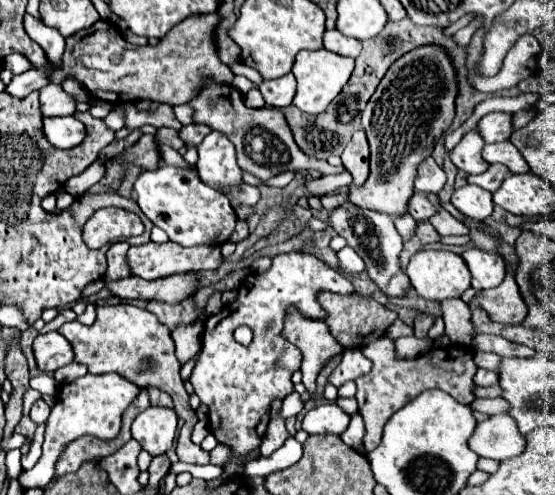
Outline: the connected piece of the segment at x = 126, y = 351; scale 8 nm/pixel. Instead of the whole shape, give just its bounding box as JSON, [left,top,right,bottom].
[58,303,210,465]

